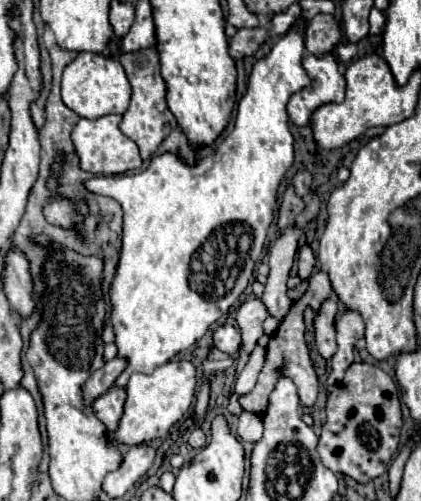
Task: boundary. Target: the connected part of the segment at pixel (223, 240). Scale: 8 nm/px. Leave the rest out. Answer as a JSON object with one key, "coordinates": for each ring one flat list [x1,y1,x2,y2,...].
{"coordinates":[[299,17,293,27,273,45,273,49,259,59,253,65,253,71,249,75,249,83,247,83,247,93,243,95,243,99,239,101,237,107,237,119,235,119,235,127,233,131,217,145,217,149,207,155,201,157,197,163,189,165,185,163,179,155,175,153,163,153,151,159,149,167,143,173,137,175,115,175,115,177,91,177,87,181,83,181,85,189,89,193,95,195,107,195,113,197,115,201,121,203,123,213,125,213,125,223,123,223,123,247,121,247,121,255,119,255,119,265,117,265,117,275,113,279,111,285,111,301,113,301,113,311,111,311,111,325,115,329,115,343,119,347,119,355,127,357,129,367,117,377,117,385,125,387,131,373,153,373,155,367,167,363,173,355,177,355,179,351,189,349,197,339,201,339,205,335,205,331,209,329,209,325,213,325,223,313,227,313,227,309,239,299,239,295,245,291,245,287,249,285,249,279,253,275,255,263,257,259,261,259,263,247,265,247,265,239,267,239,267,229,273,221,273,211,275,211,275,201,277,201,277,189,281,179,285,177,287,169,293,165,293,135,289,131,289,117,285,111,285,105,291,97,291,93,301,91,303,87,307,87,311,81,301,65,303,61,303,53,305,53,305,19]]}

